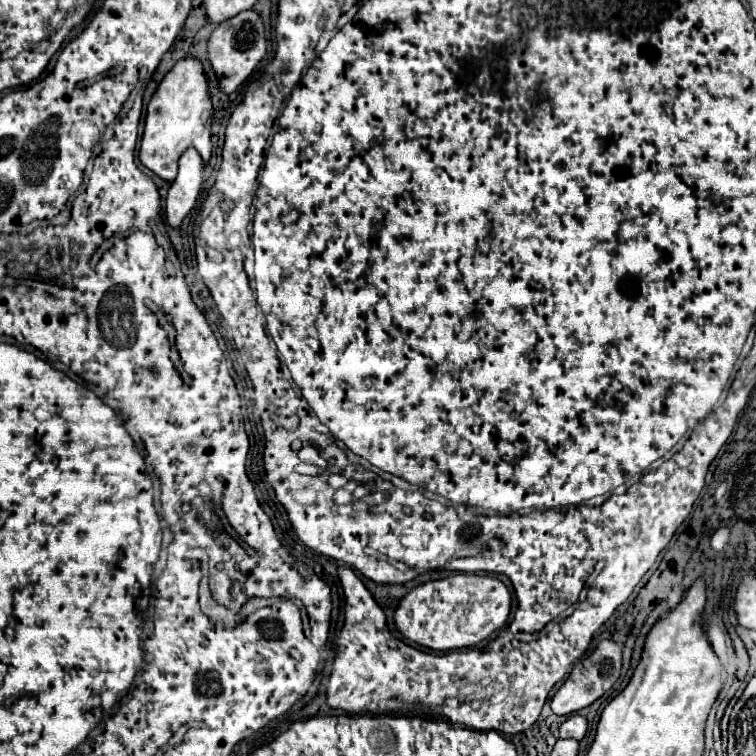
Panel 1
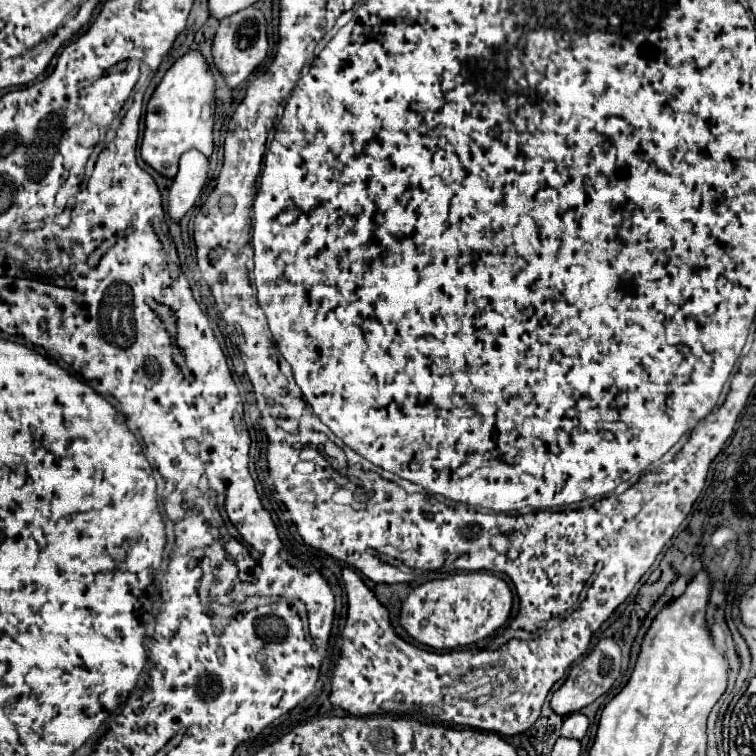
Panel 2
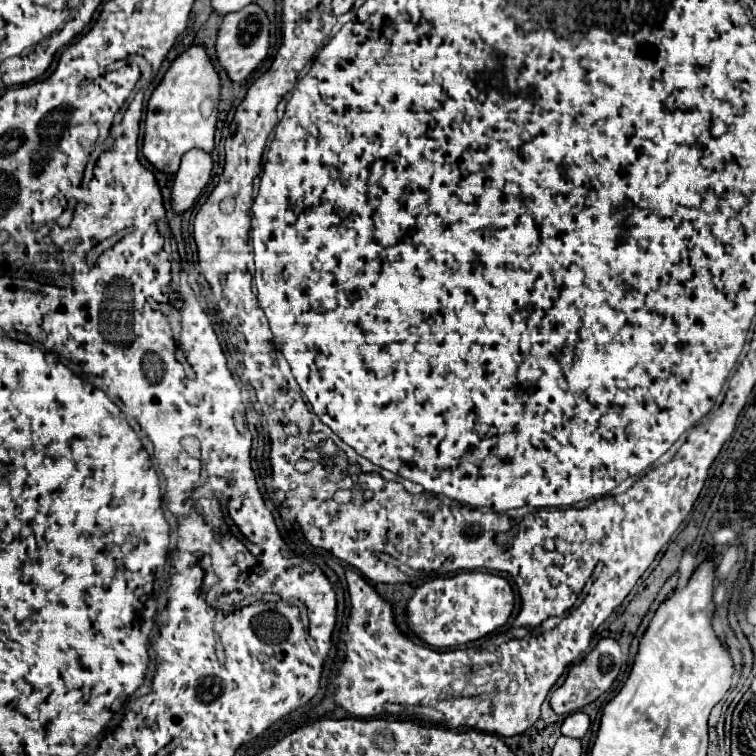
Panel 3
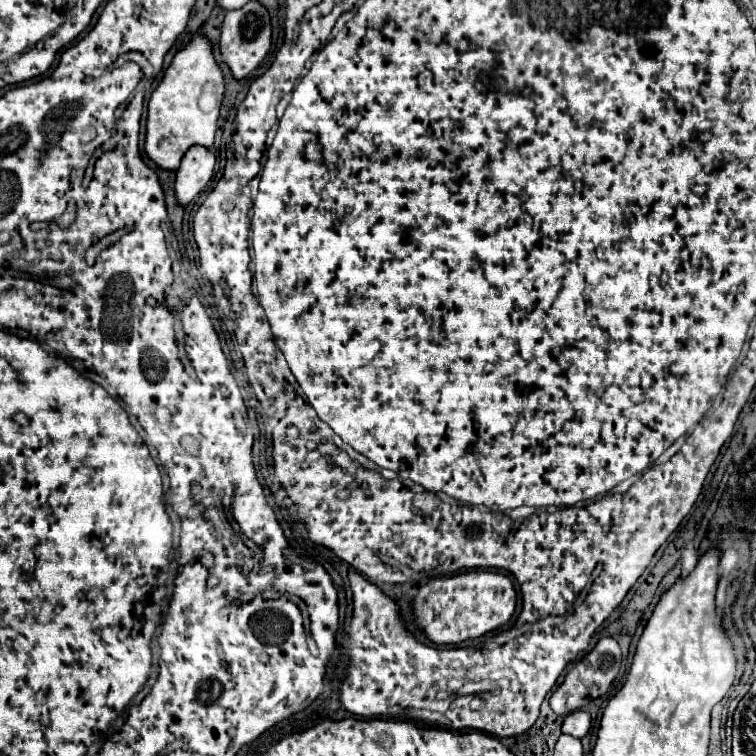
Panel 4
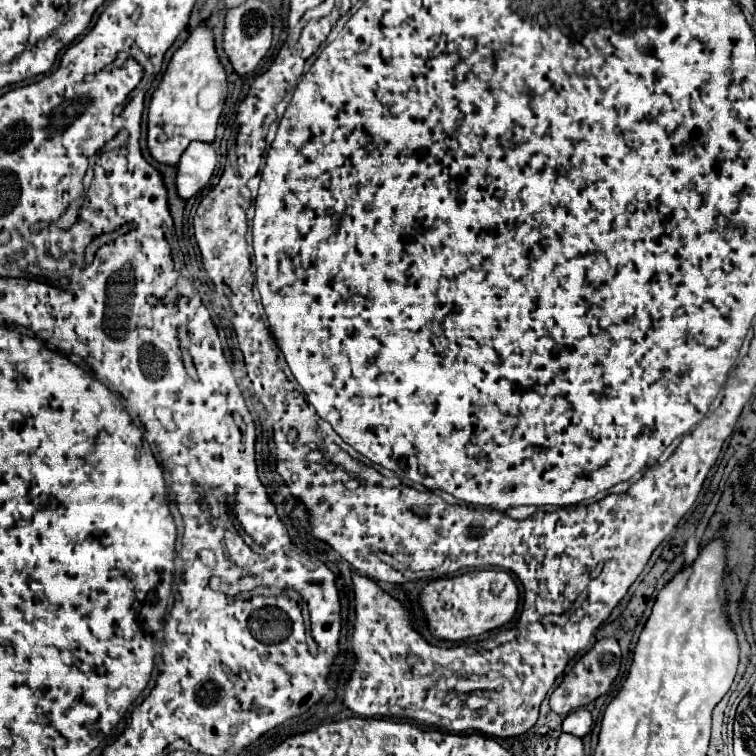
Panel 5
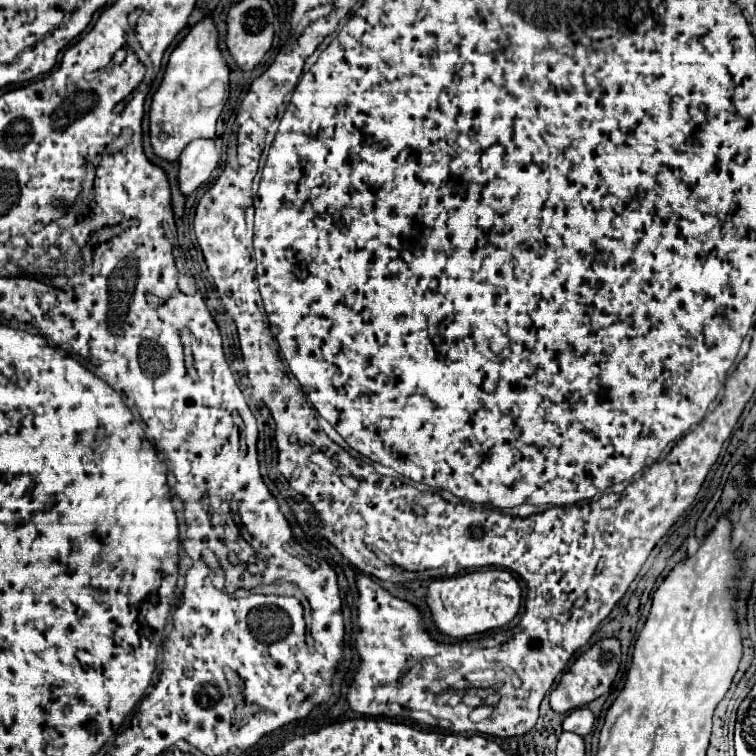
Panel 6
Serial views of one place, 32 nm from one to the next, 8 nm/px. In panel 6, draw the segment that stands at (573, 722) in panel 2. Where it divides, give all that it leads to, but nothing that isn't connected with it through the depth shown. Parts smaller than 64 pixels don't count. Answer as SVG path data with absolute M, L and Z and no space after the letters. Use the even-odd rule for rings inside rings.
M588 708L572 710L562 724L566 732L574 732L578 736L586 736L592 730L592 726L594 726L594 714Z

